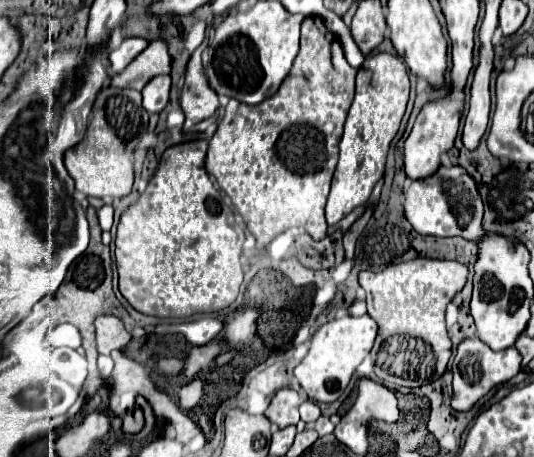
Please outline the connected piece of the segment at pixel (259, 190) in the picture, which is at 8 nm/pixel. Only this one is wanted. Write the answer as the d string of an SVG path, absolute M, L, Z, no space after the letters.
M309 16L301 26L301 50L277 94L257 106L229 100L225 116L209 142L205 166L208 175L213 174L217 180L214 187L223 190L243 216L247 230L257 238L259 250L293 226L305 228L313 240L323 240L327 236L325 202L339 158L343 124L355 94L355 74L357 70L347 64L341 44L327 30L325 22L317 16Z

